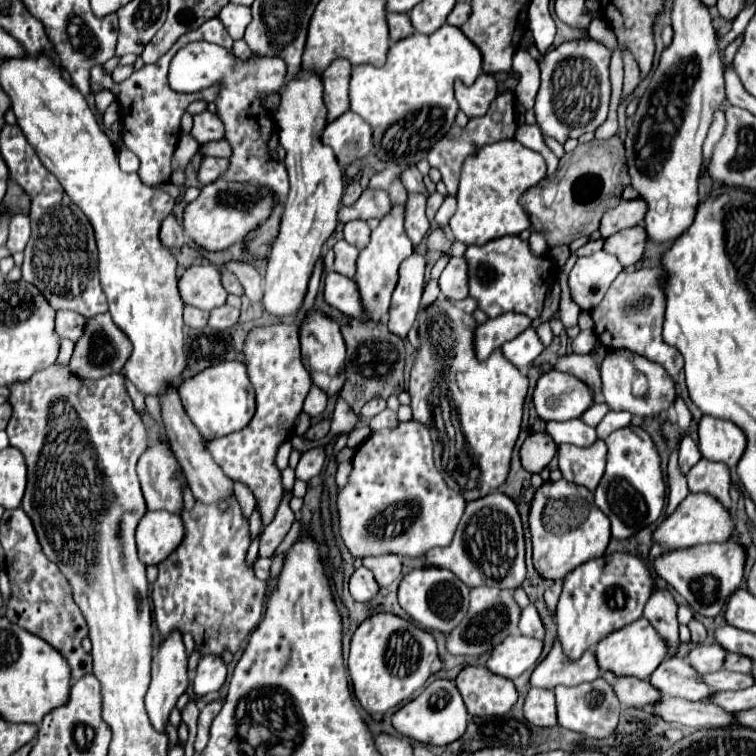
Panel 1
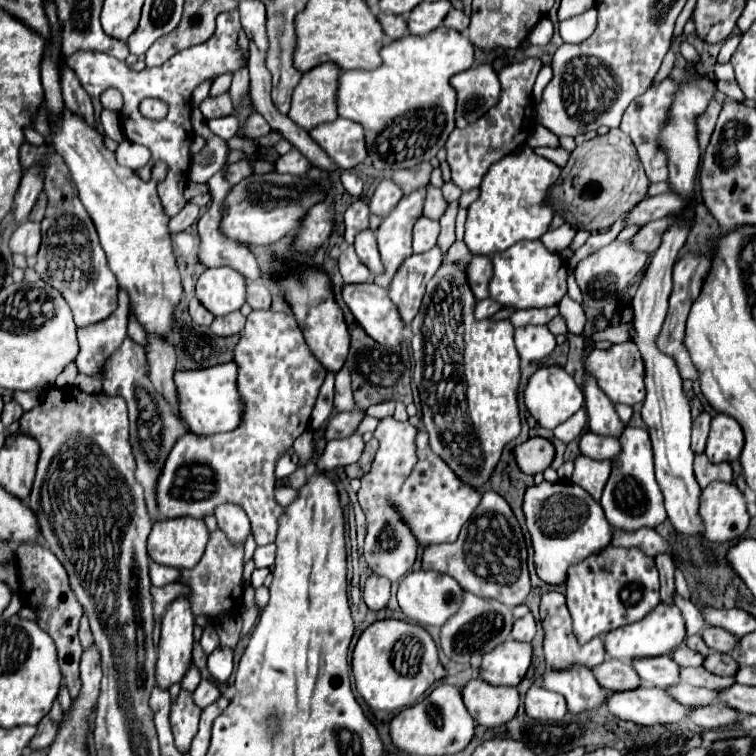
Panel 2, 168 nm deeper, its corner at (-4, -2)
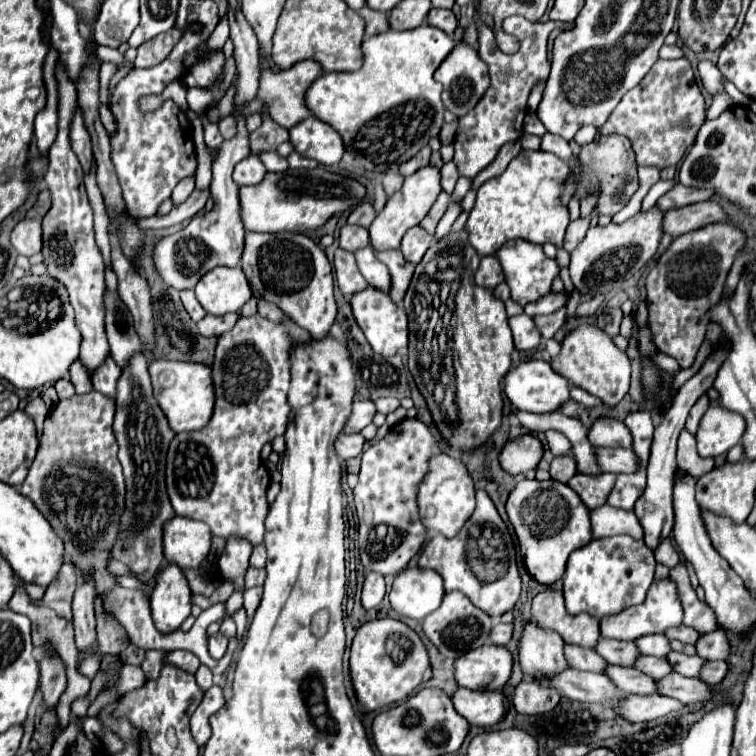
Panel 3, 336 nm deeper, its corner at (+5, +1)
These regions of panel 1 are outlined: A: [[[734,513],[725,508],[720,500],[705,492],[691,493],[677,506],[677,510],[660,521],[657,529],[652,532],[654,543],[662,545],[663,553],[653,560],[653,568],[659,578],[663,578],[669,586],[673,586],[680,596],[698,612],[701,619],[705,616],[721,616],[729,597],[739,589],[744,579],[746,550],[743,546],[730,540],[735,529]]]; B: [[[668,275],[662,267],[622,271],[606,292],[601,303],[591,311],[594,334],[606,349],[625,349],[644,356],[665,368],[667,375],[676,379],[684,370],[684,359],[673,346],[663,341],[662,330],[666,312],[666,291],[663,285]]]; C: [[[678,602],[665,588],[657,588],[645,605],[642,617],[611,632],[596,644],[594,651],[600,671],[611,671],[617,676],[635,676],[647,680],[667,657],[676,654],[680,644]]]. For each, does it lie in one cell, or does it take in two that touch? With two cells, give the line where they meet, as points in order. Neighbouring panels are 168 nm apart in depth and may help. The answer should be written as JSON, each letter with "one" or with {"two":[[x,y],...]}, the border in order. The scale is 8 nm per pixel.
{"A":{"two":[[729,540],[707,542],[663,551]]},"B":"one","C":{"two":[[642,617],[666,639],[669,647],[669,656]]}}

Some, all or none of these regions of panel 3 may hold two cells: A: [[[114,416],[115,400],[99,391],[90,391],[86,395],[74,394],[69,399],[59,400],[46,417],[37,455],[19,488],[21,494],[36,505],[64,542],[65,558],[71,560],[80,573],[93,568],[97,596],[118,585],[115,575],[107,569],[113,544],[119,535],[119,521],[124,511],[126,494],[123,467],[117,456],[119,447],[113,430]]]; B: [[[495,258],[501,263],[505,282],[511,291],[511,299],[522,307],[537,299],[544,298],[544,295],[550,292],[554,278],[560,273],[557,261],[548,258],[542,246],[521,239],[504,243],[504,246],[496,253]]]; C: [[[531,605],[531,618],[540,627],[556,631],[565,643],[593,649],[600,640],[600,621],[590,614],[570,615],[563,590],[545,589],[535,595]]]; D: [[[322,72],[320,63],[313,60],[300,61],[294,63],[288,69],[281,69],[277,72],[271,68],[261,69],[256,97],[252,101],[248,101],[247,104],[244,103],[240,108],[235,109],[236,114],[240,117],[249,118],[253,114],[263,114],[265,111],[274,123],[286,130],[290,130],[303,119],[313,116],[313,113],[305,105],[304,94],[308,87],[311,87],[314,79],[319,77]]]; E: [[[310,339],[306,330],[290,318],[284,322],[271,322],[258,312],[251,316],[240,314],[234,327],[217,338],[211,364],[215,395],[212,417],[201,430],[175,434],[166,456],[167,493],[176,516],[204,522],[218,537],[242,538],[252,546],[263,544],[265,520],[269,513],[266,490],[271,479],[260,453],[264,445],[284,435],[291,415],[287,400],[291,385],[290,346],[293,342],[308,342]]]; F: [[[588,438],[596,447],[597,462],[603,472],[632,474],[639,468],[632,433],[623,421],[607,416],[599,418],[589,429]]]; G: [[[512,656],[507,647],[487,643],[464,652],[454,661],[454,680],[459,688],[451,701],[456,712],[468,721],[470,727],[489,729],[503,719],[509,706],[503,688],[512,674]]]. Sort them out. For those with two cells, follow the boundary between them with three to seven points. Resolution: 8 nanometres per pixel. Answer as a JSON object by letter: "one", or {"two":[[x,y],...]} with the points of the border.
{"A":"one","B":"one","C":"one","D":"one","E":"one","F":{"two":[[596,448],[598,446],[632,448]]},"G":{"two":[[459,688],[481,690],[502,690]]}}

